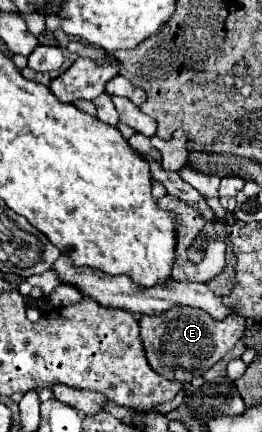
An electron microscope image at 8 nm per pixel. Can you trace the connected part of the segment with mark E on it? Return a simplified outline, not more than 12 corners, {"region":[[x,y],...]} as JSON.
{"region":[[176,305],[140,315],[150,367],[170,381],[204,375],[244,337],[218,321]]}

